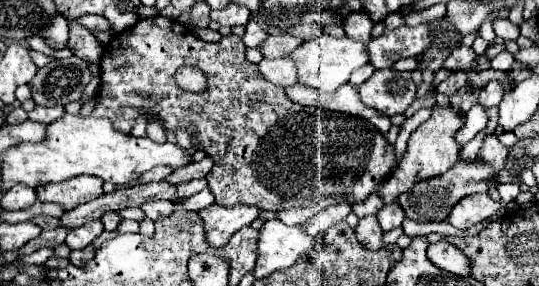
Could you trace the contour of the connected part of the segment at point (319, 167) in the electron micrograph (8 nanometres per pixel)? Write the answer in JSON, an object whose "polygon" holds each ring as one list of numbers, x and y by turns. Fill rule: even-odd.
{"polygon":[[163,16,143,18,129,28,129,32,123,30,121,34,115,34,105,46,101,58,99,104,91,116,109,118,125,134,131,132,133,120,139,114,157,116,163,128,169,130,185,126,193,136,193,144,215,160,207,180,215,194,215,202,221,206,235,206,241,202,263,206,263,210,289,210,313,206,327,196,333,202,355,204,377,192,377,186,387,178,397,160,395,148,387,138,363,118,291,102,281,86,263,78,257,64,249,62,245,52,247,46,235,34,223,36,219,42,205,42,189,32,189,28,185,30,181,22,173,22],[181,66,199,68,207,76,205,92,185,92,175,84,175,72]]}

